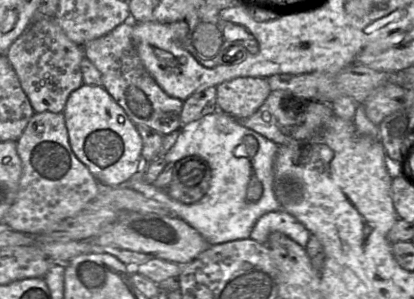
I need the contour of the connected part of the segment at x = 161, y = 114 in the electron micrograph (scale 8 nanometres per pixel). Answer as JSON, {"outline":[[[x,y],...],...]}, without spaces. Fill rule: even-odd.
{"outline":[[[129,20],[108,34],[87,42],[83,46],[84,56],[98,69],[102,86],[135,125],[142,124],[167,135],[181,129],[183,101],[166,94],[146,70],[134,45],[133,26],[134,22]]]}

